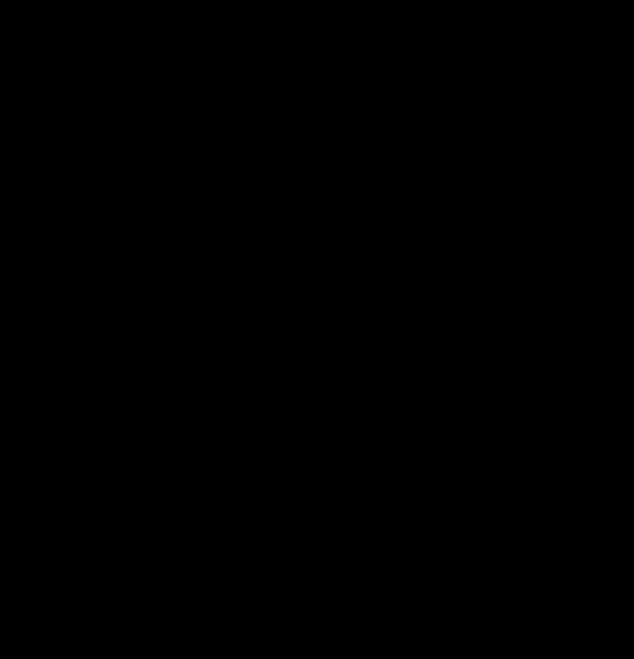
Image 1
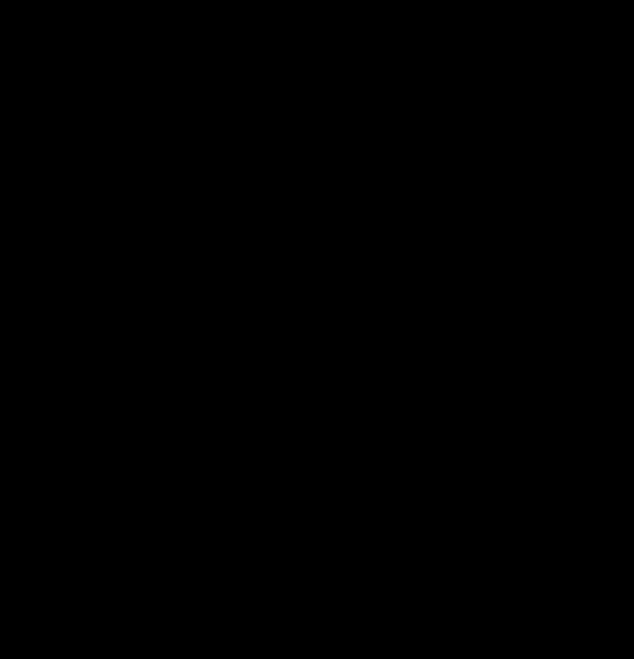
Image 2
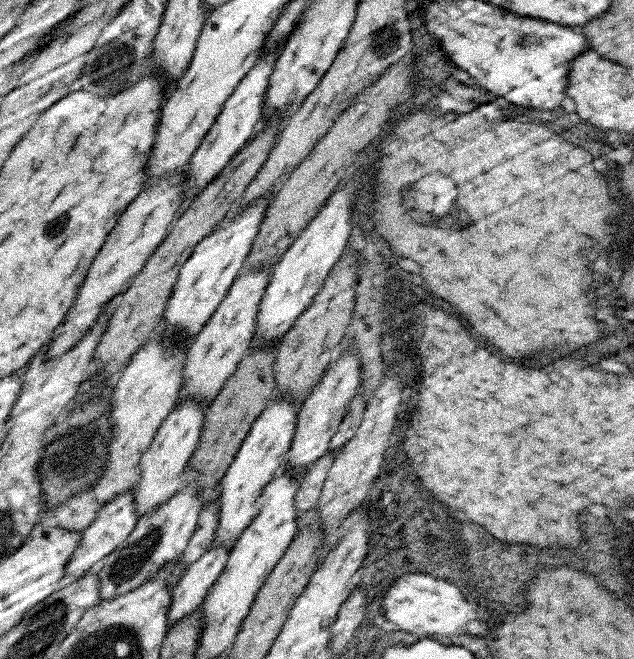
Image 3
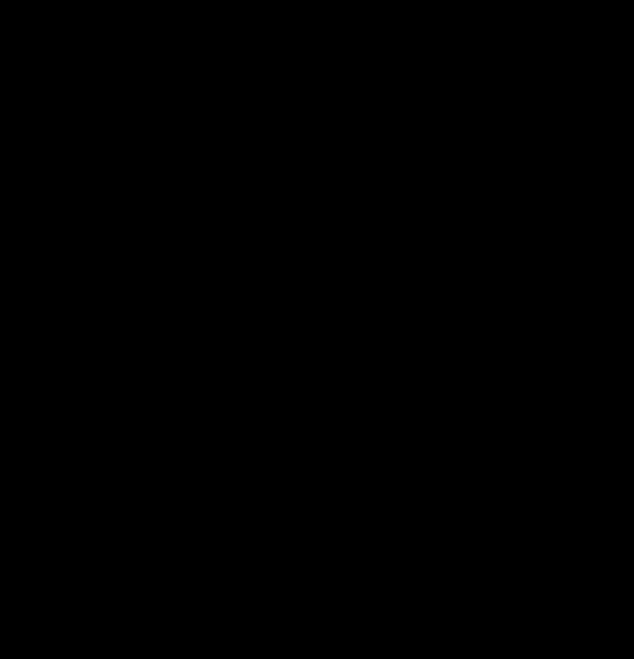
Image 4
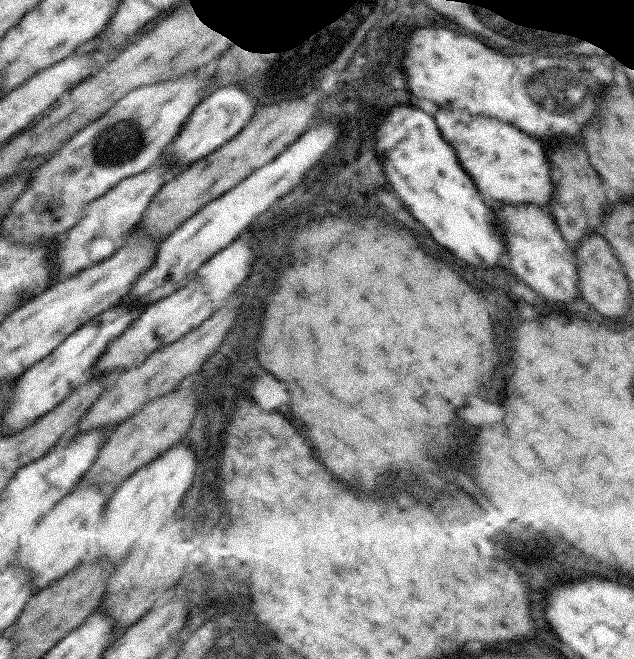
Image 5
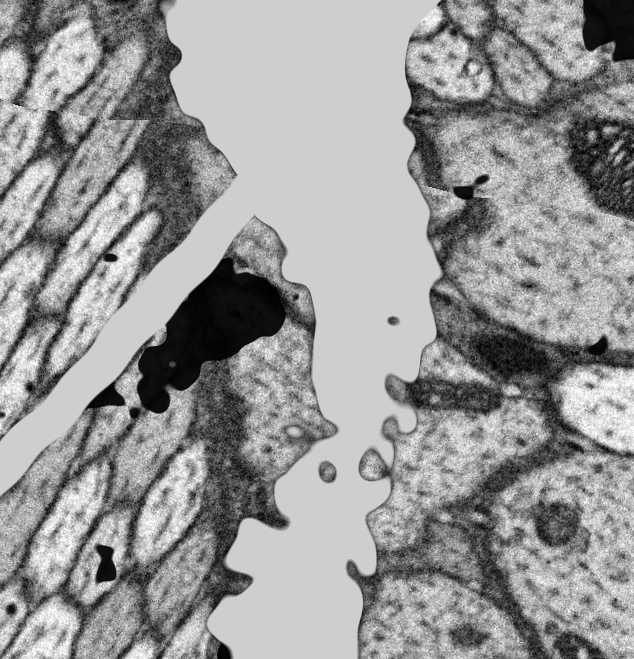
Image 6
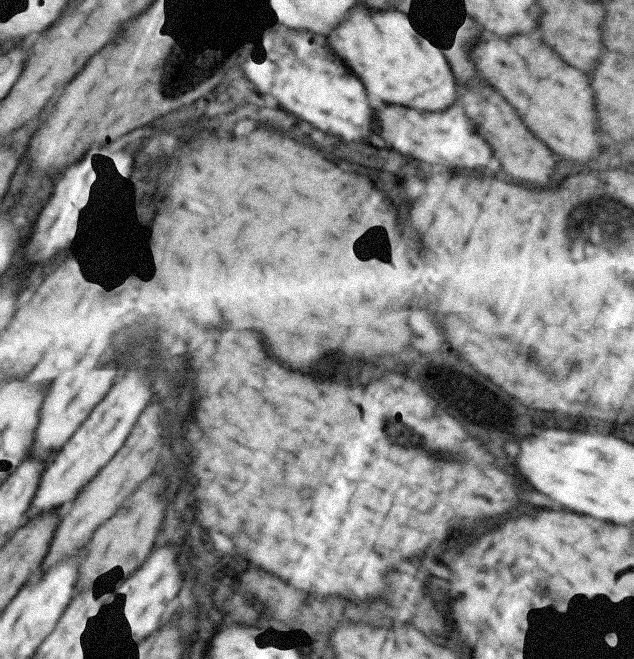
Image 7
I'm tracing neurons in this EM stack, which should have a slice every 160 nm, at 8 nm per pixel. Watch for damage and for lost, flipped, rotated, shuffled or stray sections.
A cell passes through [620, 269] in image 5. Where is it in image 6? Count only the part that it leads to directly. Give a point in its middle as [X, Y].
[518, 74]

